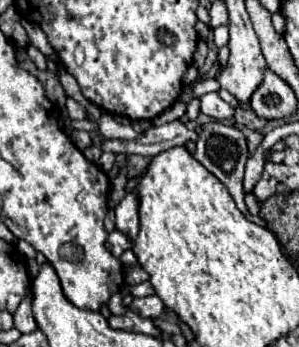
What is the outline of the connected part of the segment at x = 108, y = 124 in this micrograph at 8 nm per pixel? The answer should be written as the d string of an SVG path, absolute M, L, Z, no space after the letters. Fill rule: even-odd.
M103 114L99 118L99 134L105 140L137 140L143 132L137 132L133 126L119 124L111 114Z

